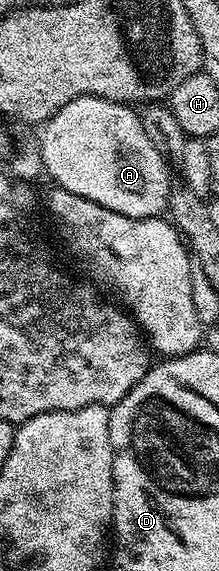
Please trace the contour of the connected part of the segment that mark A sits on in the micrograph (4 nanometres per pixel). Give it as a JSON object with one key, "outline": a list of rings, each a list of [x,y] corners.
{"outline":[[[101,96],[74,98],[74,102],[66,102],[58,114],[47,120],[42,131],[44,133],[38,143],[40,162],[43,171],[49,172],[59,187],[82,198],[90,198],[90,202],[98,202],[98,206],[106,206],[106,210],[114,210],[130,218],[160,216],[163,208],[165,211],[169,207],[174,192],[172,180],[168,177],[169,161],[165,160],[146,134],[135,107]]]}

